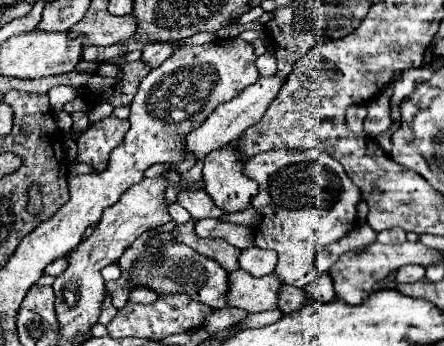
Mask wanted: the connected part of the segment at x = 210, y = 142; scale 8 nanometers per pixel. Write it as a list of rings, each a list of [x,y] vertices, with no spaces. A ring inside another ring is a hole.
[[[269,76],[269,78],[259,78],[255,84],[251,84],[249,88],[245,88],[235,100],[229,100],[225,104],[221,104],[219,108],[215,108],[215,112],[211,112],[211,116],[195,130],[187,134],[187,148],[185,148],[185,156],[193,154],[195,160],[203,160],[209,152],[219,150],[223,146],[227,146],[229,142],[237,140],[251,124],[257,124],[261,120],[261,116],[265,114],[269,102],[275,98],[275,94],[279,92],[281,84],[285,80],[279,76]]]

